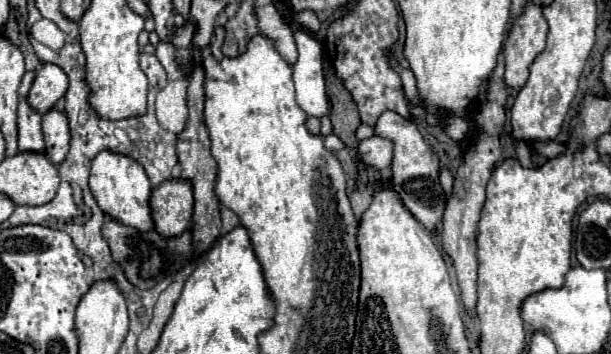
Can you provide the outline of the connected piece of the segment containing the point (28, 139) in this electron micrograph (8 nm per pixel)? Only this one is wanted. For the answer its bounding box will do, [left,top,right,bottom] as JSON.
[18,72,44,152]

